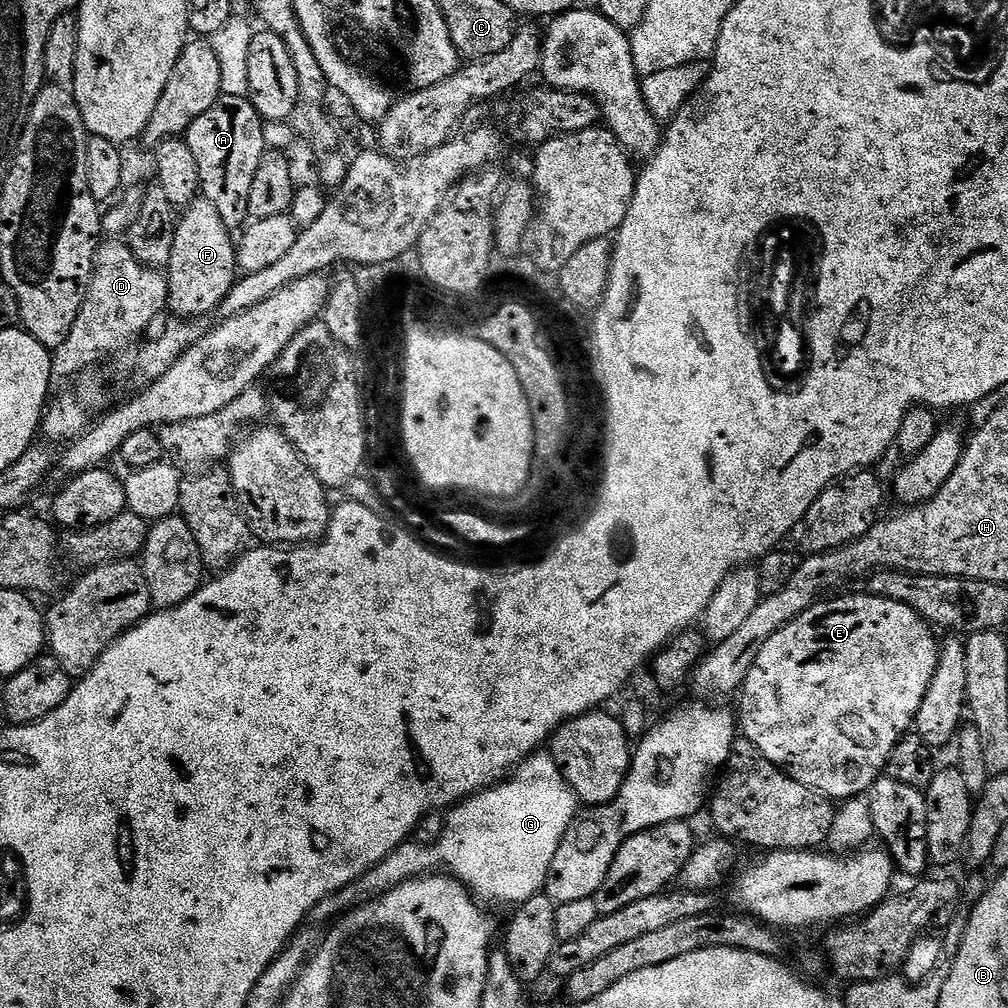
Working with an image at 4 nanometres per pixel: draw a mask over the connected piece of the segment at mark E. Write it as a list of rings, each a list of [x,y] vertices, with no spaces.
[[[840,596],[837,600],[821,599],[800,615],[794,618],[774,638],[767,640],[762,647],[754,666],[744,679],[744,687],[739,693],[738,726],[759,755],[764,756],[777,767],[783,768],[789,776],[811,788],[819,790],[829,799],[845,800],[854,796],[865,795],[873,785],[881,779],[887,769],[888,760],[892,756],[894,746],[903,735],[907,735],[915,723],[918,710],[921,709],[922,698],[926,698],[926,690],[930,690],[930,682],[934,678],[934,670],[940,661],[941,645],[936,644],[937,633],[933,625],[923,616],[918,615],[910,606],[897,600],[889,600],[887,596]]]

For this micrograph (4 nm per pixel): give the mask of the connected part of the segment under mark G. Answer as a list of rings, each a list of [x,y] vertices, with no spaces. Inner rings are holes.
[[[544,755],[529,756],[511,773],[510,778],[501,780],[483,792],[476,792],[455,805],[447,813],[444,832],[436,844],[424,845],[417,842],[401,844],[395,853],[387,856],[379,866],[371,868],[365,876],[358,878],[348,888],[343,888],[338,893],[339,899],[344,899],[348,906],[352,906],[357,902],[367,901],[379,893],[387,892],[388,889],[395,888],[397,884],[403,884],[406,880],[419,878],[433,870],[444,869],[463,881],[481,901],[493,900],[496,904],[519,906],[526,903],[530,897],[541,895],[545,891],[544,883],[547,880],[549,883],[553,875],[560,843],[574,823],[574,817],[577,815],[576,804],[578,805],[578,797],[565,782],[555,759],[551,755]]]

